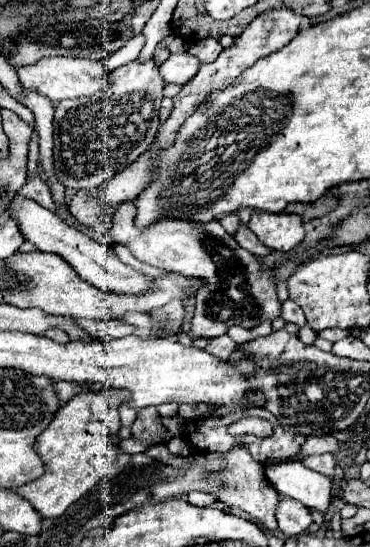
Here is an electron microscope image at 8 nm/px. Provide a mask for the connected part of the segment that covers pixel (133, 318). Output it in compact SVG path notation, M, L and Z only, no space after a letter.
M127 312L127 314L119 316L119 320L133 324L137 330L149 330L149 326L153 324L153 318L149 318L149 314L141 314L141 312Z

